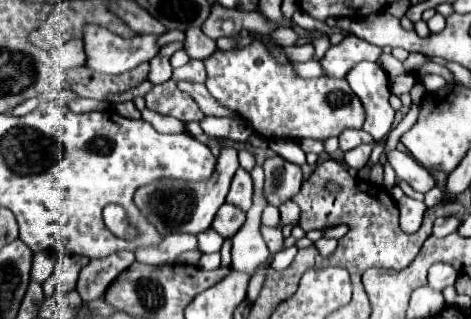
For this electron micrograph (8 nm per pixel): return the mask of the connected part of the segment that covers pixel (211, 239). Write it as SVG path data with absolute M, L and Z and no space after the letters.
M207 229L205 233L201 233L199 237L199 249L201 249L201 253L217 253L217 251L221 251L221 245L223 245L223 237L217 233L217 231L213 231L213 229Z

